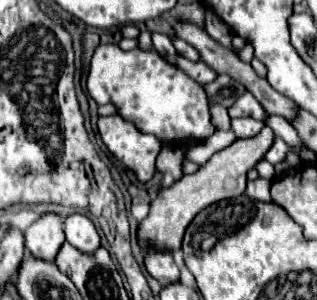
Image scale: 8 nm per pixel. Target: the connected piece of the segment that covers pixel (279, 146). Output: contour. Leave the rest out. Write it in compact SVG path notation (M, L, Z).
M274 137L274 143L272 143L272 147L268 149L268 153L264 155L264 159L270 161L272 165L276 165L278 161L282 161L282 159L286 157L288 151L296 151L296 149L292 149L290 145L286 145L280 137Z

